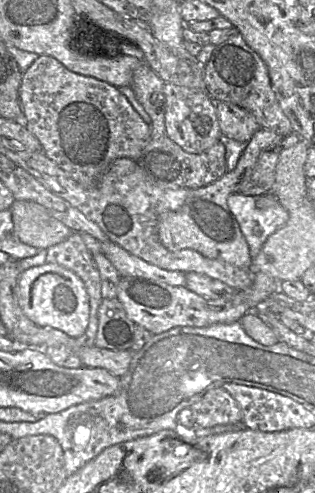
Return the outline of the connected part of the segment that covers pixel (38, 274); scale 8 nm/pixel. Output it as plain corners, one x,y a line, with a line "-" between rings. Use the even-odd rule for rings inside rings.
45,263
22,271
17,282
17,300
24,315
39,327
51,327
73,338
86,331
89,302
84,283
72,271
58,264

